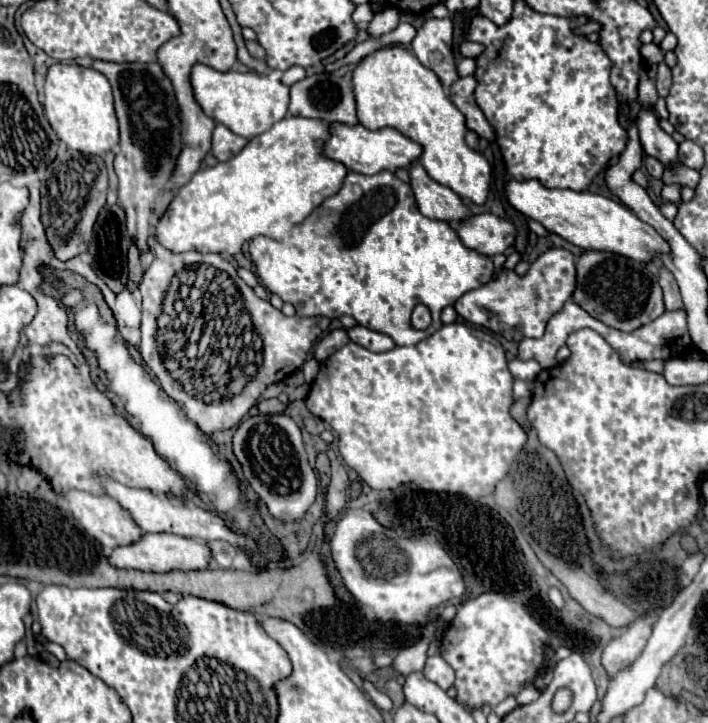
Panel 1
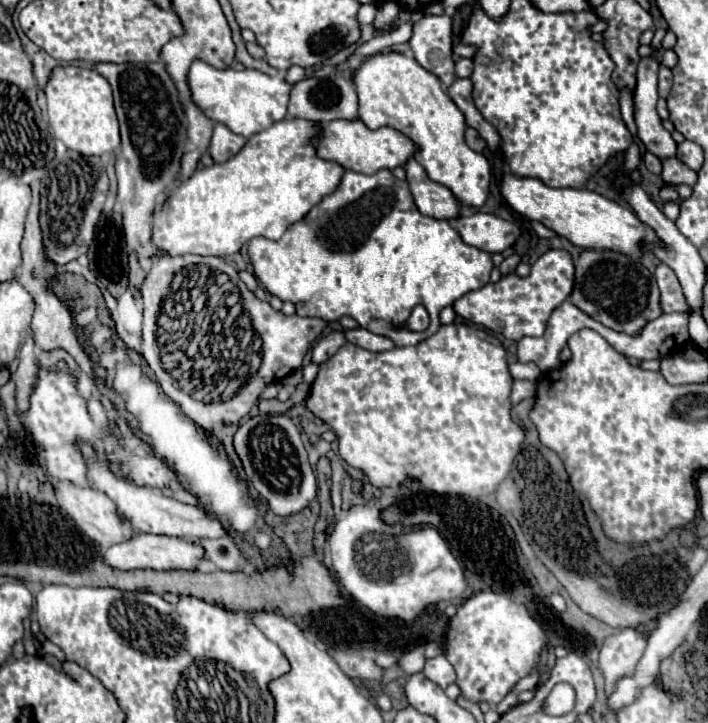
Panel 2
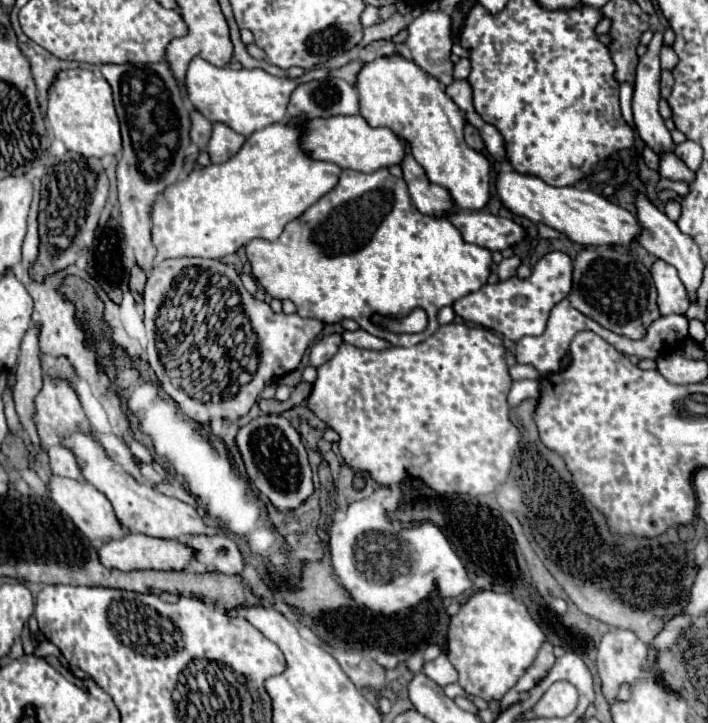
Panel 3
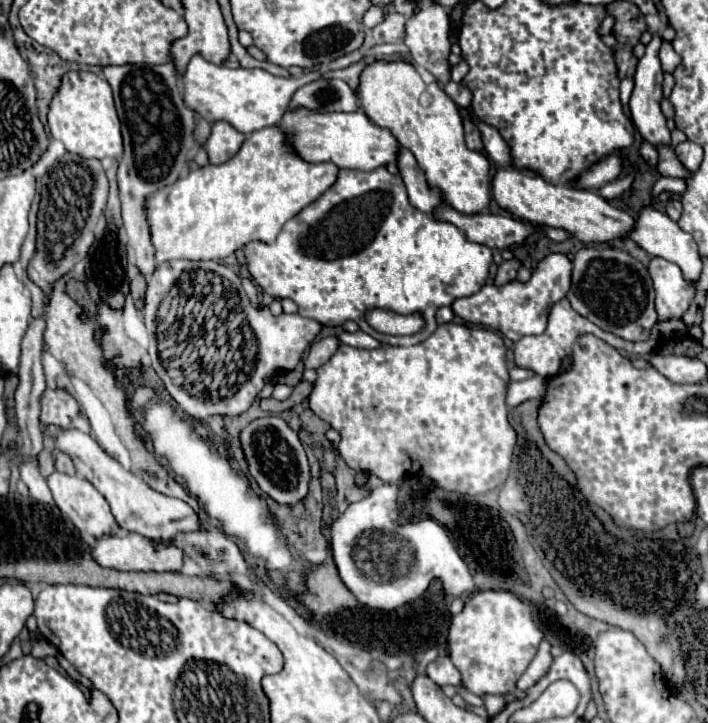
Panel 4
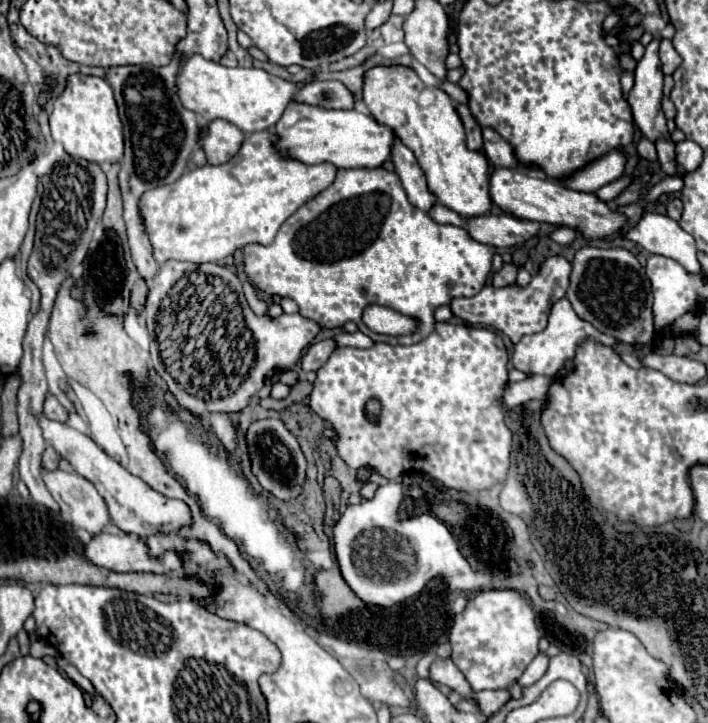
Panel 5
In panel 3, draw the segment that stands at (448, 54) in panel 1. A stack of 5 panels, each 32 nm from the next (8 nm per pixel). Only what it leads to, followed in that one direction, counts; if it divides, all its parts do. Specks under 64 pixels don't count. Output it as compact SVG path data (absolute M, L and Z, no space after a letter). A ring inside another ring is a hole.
M442 10L422 12L408 24L408 32L406 44L412 50L414 62L444 86L452 84L454 64L450 60L450 16Z

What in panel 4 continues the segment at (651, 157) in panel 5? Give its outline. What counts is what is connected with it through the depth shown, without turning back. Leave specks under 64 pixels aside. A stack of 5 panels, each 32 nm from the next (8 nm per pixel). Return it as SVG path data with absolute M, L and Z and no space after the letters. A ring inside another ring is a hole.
M648 142L642 144L640 154L642 154L642 158L646 160L646 164L648 164L650 168L656 168L656 166L658 166L658 152L656 152L656 148L652 148Z

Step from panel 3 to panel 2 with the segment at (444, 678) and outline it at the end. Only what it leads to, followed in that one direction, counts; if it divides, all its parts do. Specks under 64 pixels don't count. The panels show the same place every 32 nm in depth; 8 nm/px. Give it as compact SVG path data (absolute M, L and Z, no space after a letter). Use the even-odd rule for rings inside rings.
M436 656L436 658L426 660L424 676L426 676L428 680L436 682L440 688L446 688L446 686L450 686L450 684L456 680L454 668L452 668L452 664L450 664L444 656Z

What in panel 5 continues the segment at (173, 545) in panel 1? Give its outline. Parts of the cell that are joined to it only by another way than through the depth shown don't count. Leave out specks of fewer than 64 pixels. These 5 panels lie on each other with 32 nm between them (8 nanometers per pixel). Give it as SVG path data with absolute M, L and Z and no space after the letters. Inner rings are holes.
M114 530L94 536L92 542L86 544L86 556L96 566L102 566L102 568L108 568L108 570L114 570L114 572L156 572L156 574L164 574L166 570L182 568L180 552L168 550L162 556L156 558L148 552L148 544L146 544L144 538L128 536L126 532L114 532Z

